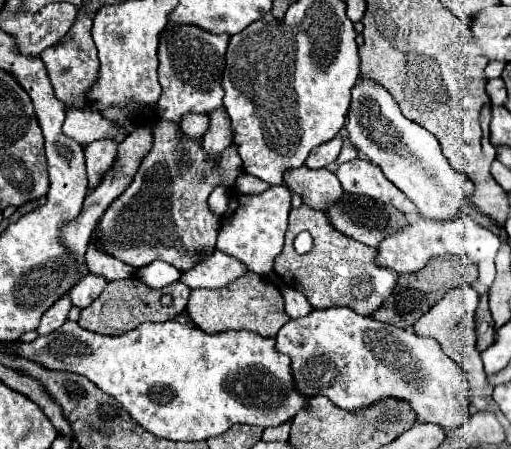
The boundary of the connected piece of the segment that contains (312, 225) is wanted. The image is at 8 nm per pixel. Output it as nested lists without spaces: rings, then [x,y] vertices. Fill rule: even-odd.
[[[304,204],[290,212],[286,244],[274,262],[274,270],[278,278],[284,280],[286,286],[300,290],[314,308],[348,306],[356,314],[370,316],[392,294],[398,280],[398,274],[394,270],[378,268],[374,264],[374,256],[376,256],[374,248],[362,246],[360,242],[336,232],[322,212],[316,212]],[[302,230],[312,234],[314,246],[310,252],[298,256],[292,248],[292,242],[296,234],[300,234]]]

